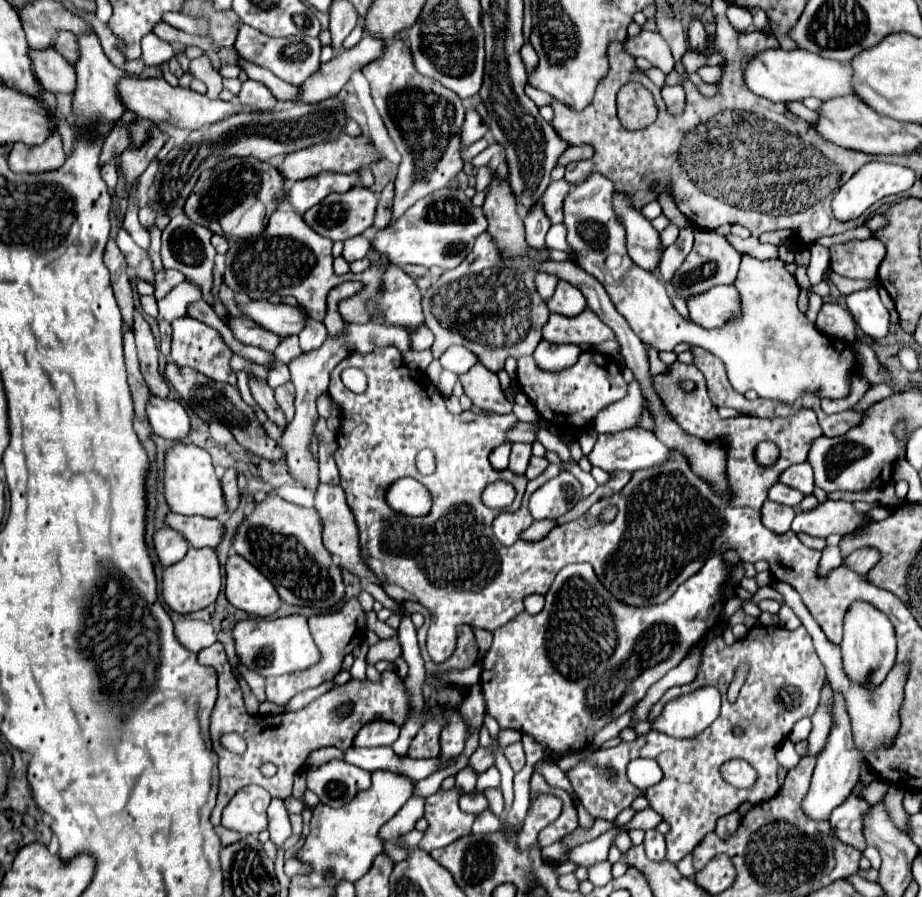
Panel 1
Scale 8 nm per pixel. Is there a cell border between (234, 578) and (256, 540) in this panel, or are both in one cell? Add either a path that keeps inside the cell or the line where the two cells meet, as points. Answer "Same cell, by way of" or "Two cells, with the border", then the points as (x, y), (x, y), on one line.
Two cells, with the border (233, 552), (237, 552), (240, 556), (247, 559), (249, 563), (252, 563), (271, 581), (282, 602)

